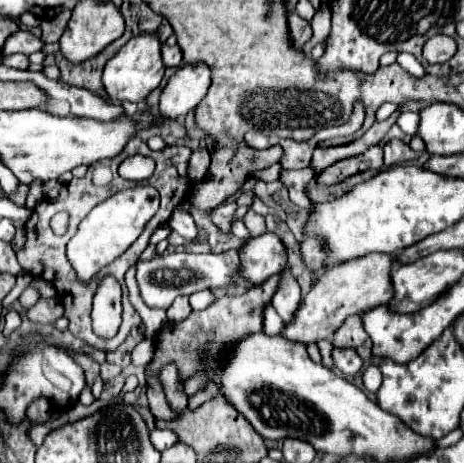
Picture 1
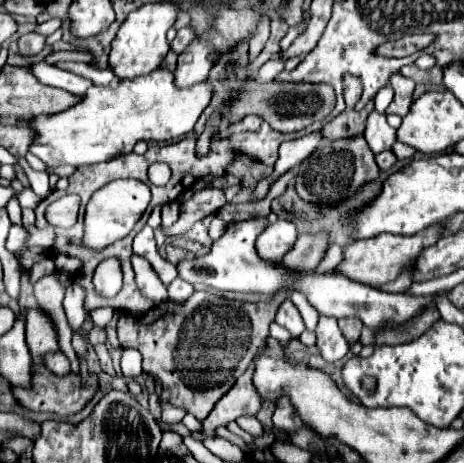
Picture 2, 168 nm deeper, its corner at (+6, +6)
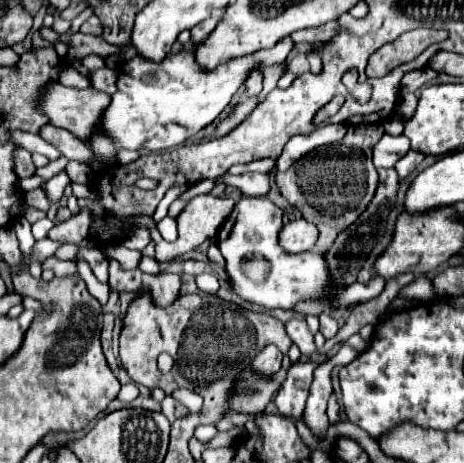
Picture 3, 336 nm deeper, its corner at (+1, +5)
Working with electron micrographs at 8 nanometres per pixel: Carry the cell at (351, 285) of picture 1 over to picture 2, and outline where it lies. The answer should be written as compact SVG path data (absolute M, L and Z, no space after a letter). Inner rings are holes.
M430 227L424 229L412 237L404 237L404 235L390 235L390 233L382 233L378 237L372 239L360 239L354 241L350 245L346 245L344 249L344 259L342 263L336 267L336 273L344 273L344 277L364 283L364 285L372 285L374 289L382 289L388 293L404 293L410 287L410 277L414 271L414 261L420 255L420 251L424 247L430 247L432 243L436 243L442 233L442 229Z

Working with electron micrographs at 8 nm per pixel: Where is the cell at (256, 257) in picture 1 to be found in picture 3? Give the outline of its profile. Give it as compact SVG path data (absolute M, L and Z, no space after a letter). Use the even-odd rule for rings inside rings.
M299 218L283 226L279 234L279 242L287 252L305 252L315 246L317 236L319 236L317 228L305 218Z

